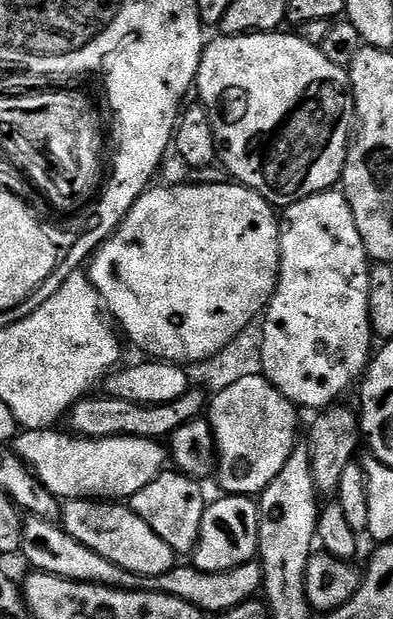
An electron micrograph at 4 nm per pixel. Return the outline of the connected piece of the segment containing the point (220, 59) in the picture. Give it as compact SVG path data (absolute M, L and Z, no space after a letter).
M275 31L273 33L241 33L238 37L227 37L218 35L214 42L207 44L202 50L200 67L198 68L198 80L196 82L197 100L203 109L206 110L206 116L212 123L214 138L218 144L217 160L221 168L227 174L230 173L235 182L245 185L247 189L256 191L269 203L275 207L285 207L296 203L300 199L308 199L308 195L323 193L325 189L335 188L341 182L342 168L346 162L346 150L352 140L352 126L355 124L354 116L354 94L350 87L349 72L343 66L331 63L321 48L312 43L308 43L302 36L294 37L287 31Z

